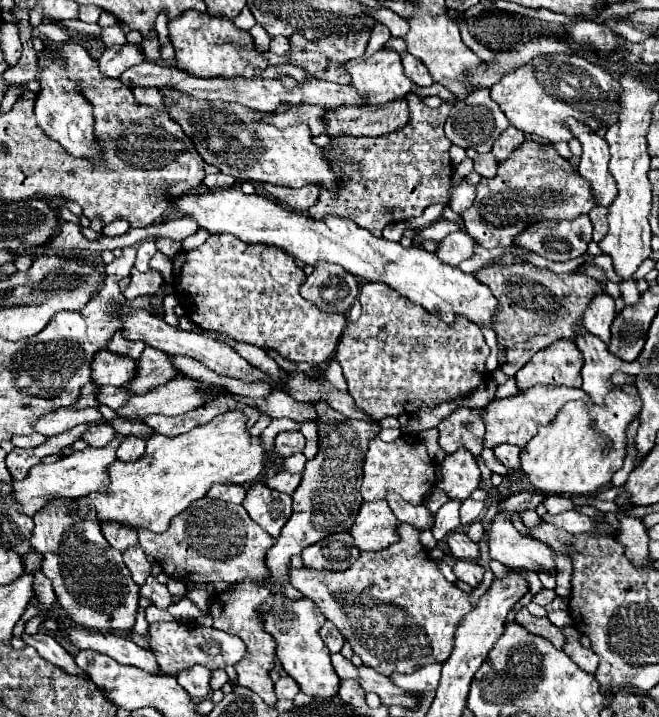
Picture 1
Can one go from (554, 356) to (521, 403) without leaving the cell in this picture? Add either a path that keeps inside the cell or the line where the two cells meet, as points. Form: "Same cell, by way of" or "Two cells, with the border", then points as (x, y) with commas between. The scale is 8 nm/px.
Two cells, with the border (519, 393), (526, 393), (529, 389), (532, 389), (534, 386), (565, 386), (570, 388), (581, 388)

